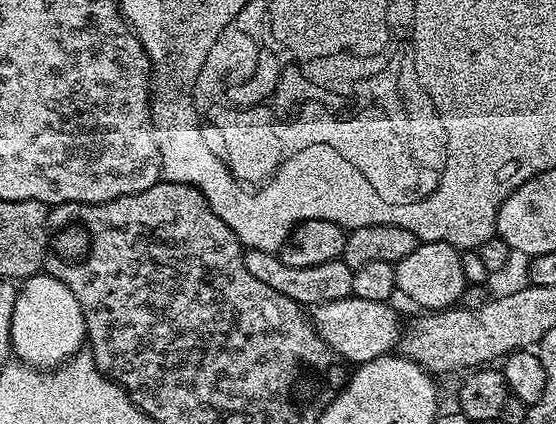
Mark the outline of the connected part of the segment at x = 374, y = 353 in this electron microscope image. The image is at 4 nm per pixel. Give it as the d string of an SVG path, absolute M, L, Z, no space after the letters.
M351 296L346 299L334 299L330 303L322 303L311 310L310 320L316 328L316 333L326 344L345 362L359 367L367 361L373 361L379 357L391 354L397 348L402 332L402 320L392 310L393 306L387 301L375 301L374 299L358 299Z

